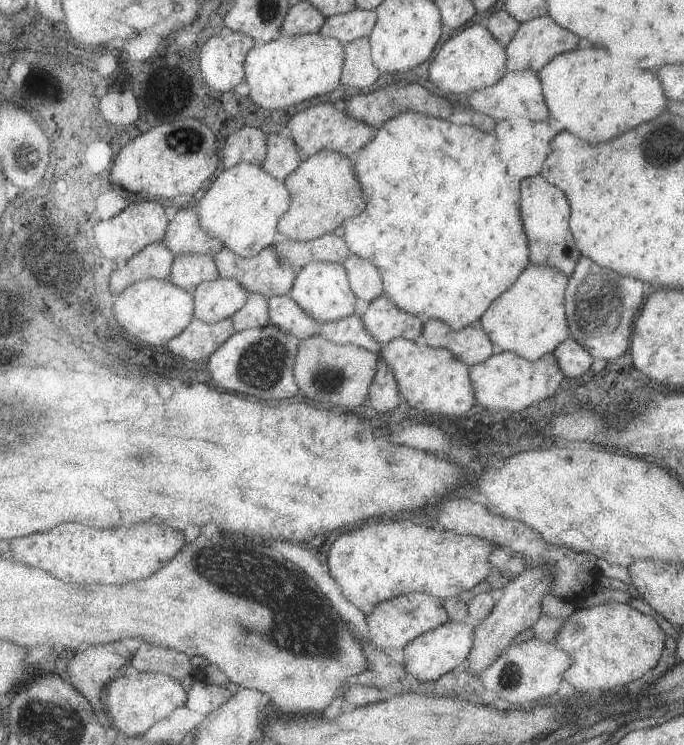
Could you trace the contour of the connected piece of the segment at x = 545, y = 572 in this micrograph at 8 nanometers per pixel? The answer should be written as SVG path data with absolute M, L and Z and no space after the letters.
M527 568L519 576L510 580L496 593L497 604L493 612L482 622L476 624L475 643L469 655L467 674L480 676L489 666L493 666L499 656L505 651L517 634L531 628L541 612L541 598L549 593L551 582L549 568Z

